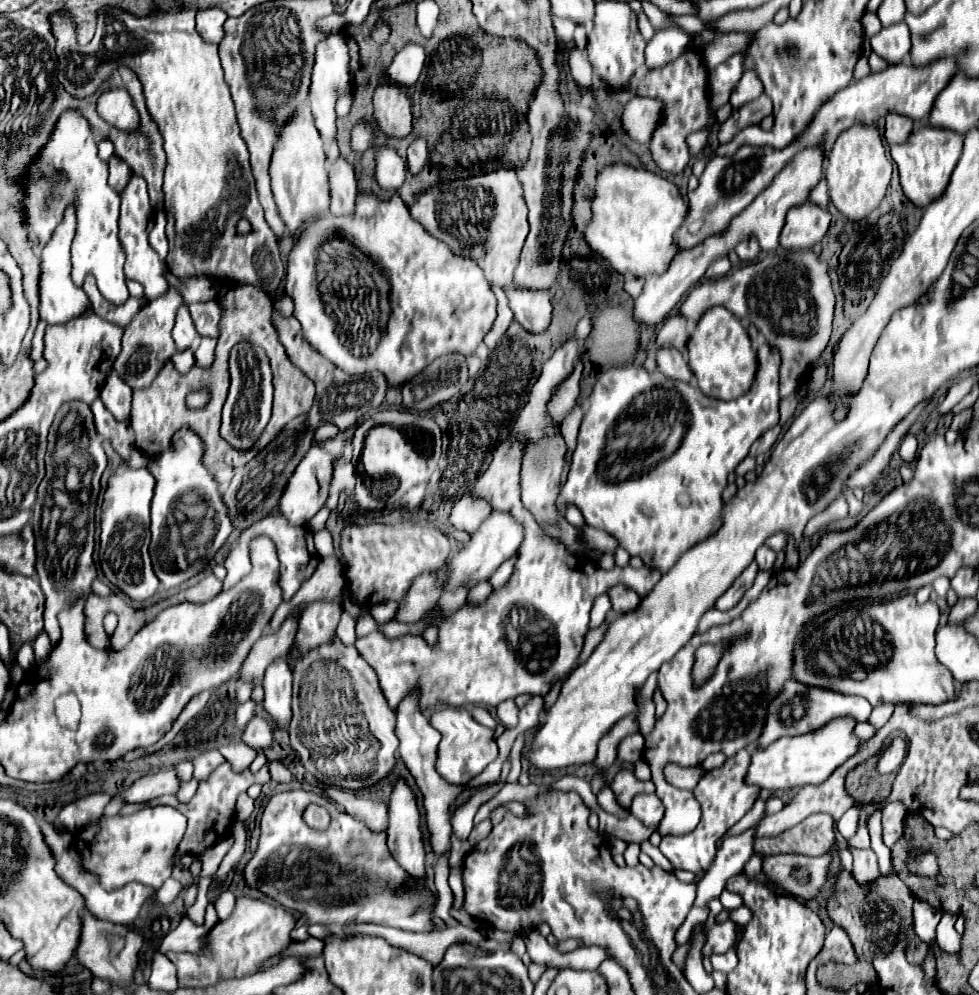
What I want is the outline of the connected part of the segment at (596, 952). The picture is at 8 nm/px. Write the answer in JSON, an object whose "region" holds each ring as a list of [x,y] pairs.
{"region":[[[582,947],[578,951],[578,965],[580,965],[580,969],[596,971],[600,967],[600,963],[606,961],[606,959],[610,959],[610,955],[602,947]]]}

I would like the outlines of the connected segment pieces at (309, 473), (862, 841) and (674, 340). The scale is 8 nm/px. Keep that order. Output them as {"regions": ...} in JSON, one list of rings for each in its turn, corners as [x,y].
{"regions":[[[[316,443],[316,445],[310,447],[306,457],[300,461],[294,475],[288,479],[288,485],[284,487],[284,495],[282,495],[280,503],[278,503],[278,509],[288,519],[288,523],[306,525],[316,515],[316,511],[326,503],[330,477],[332,477],[332,455],[328,455],[322,449],[322,445]]],[[[860,803],[856,805],[856,809],[860,811],[860,823],[858,823],[858,831],[854,837],[850,837],[847,843],[858,849],[868,849],[870,847],[870,837],[868,837],[868,829],[866,829],[866,821],[870,815],[864,815],[864,807],[860,807]]],[[[680,313],[668,317],[658,333],[658,345],[674,345],[676,349],[684,349],[686,339],[688,339],[686,321]]]]}

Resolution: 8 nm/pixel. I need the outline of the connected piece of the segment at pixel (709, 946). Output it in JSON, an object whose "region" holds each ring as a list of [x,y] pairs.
{"region":[[[716,898],[709,903],[709,916],[705,922],[706,925],[706,945],[702,949],[703,957],[710,957],[714,953],[723,954],[733,947],[736,940],[736,924],[732,921],[718,924],[715,921],[717,913],[722,911],[723,907],[719,899]]]}

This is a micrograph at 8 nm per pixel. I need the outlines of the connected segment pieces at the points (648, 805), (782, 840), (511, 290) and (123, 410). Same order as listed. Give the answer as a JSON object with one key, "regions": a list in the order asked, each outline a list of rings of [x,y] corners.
{"regions":[[[[638,795],[634,797],[630,811],[634,817],[638,817],[646,827],[660,827],[660,821],[664,817],[664,807],[656,795]]],[[[810,817],[796,827],[780,833],[778,837],[756,837],[754,851],[760,851],[764,855],[824,855],[832,845],[834,835],[826,833],[826,821],[816,821],[814,817]]],[[[516,285],[504,287],[504,293],[510,301],[510,309],[514,319],[530,333],[540,333],[550,323],[550,293],[548,291],[532,291]]],[[[112,369],[106,385],[102,387],[100,399],[104,401],[104,407],[114,415],[114,417],[128,417],[130,413],[130,401],[132,401],[132,389],[116,375]]]]}

